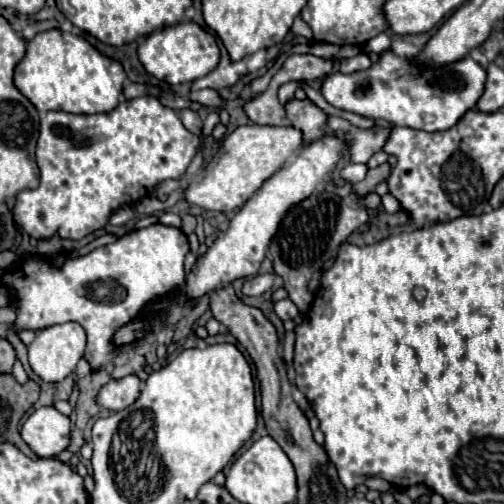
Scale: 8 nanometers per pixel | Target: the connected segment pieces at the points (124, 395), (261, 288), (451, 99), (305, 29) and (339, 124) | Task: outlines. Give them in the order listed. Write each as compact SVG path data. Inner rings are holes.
M126 376L122 380L110 380L106 386L102 386L98 394L98 404L106 410L118 412L134 404L134 400L140 394L140 378L138 376Z
M266 272L266 274L256 274L252 278L248 278L242 286L242 292L248 294L248 292L256 292L256 296L260 296L262 292L270 290L274 286L274 282L278 280L278 276L274 272Z
M384 50L368 70L356 74L334 72L322 82L322 96L336 108L374 120L386 120L394 126L408 126L426 132L452 128L484 92L486 72L470 56L446 66L424 66L416 56L396 56ZM448 70L448 72L438 72Z
M298 16L296 20L294 20L294 24L292 24L292 32L294 34L298 34L298 36L304 36L306 40L308 40L308 44L314 44L314 36L312 36L312 30L310 30L310 26Z
M330 116L328 124L332 126L334 132L344 134L344 142L348 146L348 158L352 162L368 162L368 158L384 146L384 142L388 138L388 126L390 126L386 122L380 122L378 128L360 130L360 128L352 126L348 120L342 120L336 116Z

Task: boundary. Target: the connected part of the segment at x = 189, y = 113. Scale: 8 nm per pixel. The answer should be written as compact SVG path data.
M190 108L180 110L178 116L180 116L182 124L184 124L192 134L196 134L196 136L202 140L202 120L200 120L200 116L198 116L194 110L190 110Z

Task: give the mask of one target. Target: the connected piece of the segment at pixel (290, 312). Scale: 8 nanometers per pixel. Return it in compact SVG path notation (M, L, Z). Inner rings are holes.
M282 299L274 304L274 310L282 321L294 319L299 315L296 305L289 299Z

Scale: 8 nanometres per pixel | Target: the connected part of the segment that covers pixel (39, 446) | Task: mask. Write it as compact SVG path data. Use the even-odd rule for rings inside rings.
M44 406L28 416L20 434L38 456L58 456L70 444L70 418L54 406Z

